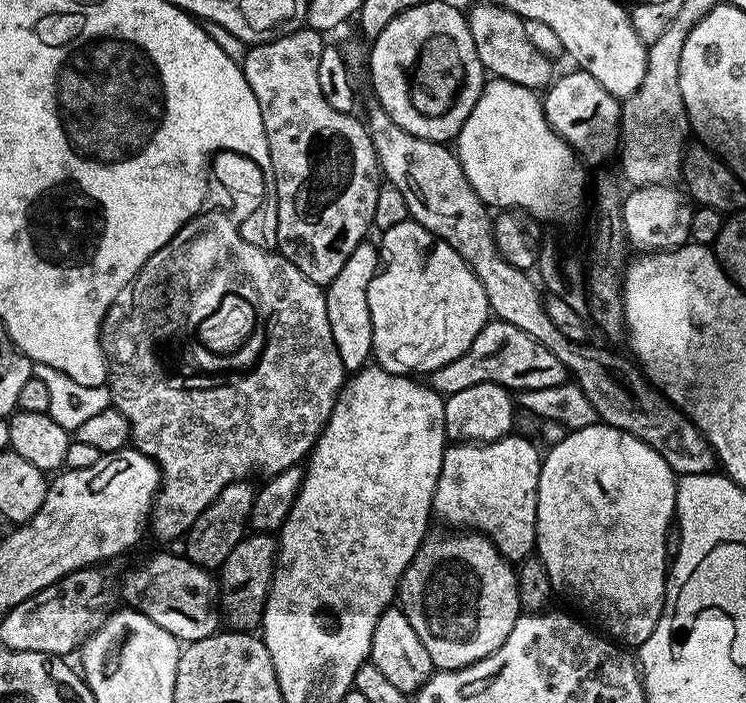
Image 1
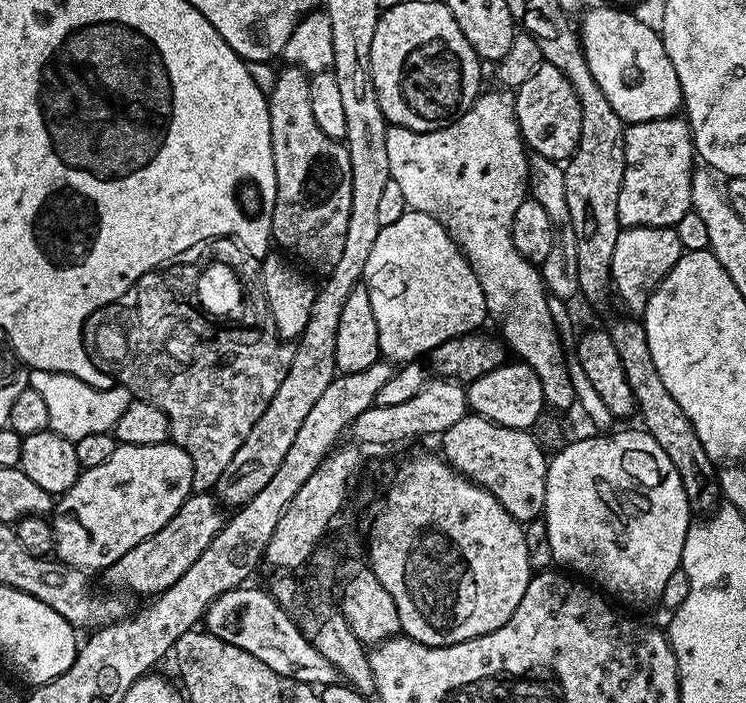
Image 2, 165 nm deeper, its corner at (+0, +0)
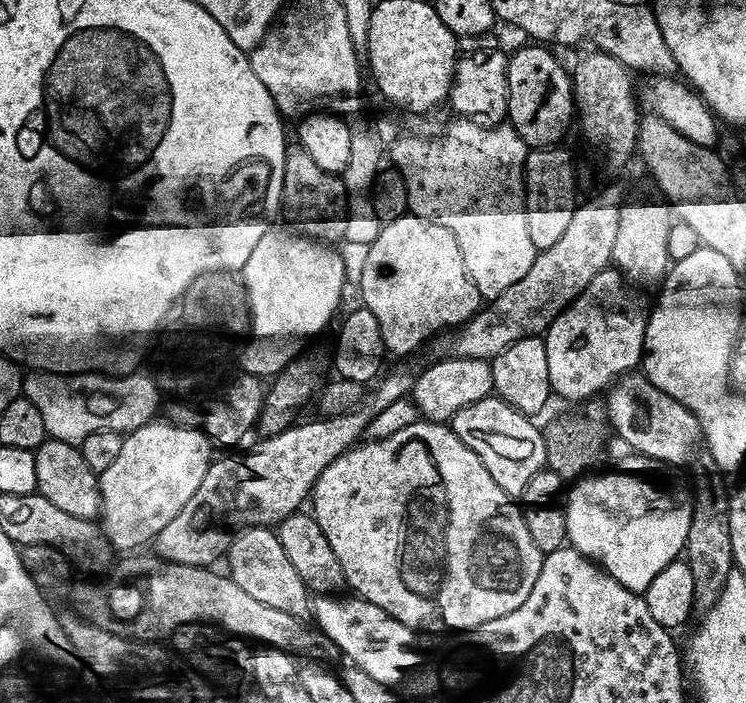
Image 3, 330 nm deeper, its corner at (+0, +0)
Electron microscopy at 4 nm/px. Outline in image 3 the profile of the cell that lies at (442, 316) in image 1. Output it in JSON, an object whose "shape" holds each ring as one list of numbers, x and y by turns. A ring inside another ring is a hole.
{"shape":[[406,214,402,218,398,218,394,222,383,225,380,233,374,238,366,251,363,253,364,265,360,268,360,296,362,299,363,307,370,310,370,314,374,314,374,318,378,318,378,330,382,330,382,342,385,349,389,353,392,352,396,356,408,356,416,347,419,346,423,340,431,338,435,332,440,332,443,328,455,329,461,324,465,324,470,317,475,316,482,307,482,299,478,292,477,286,471,281,470,274,467,273,466,265,463,262,462,252,458,248,458,241,453,233,450,232,445,226,440,226,437,222,426,221,425,218,416,217,411,214]]}

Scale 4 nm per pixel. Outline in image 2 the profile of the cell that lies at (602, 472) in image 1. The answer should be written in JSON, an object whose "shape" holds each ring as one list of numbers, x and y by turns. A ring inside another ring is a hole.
{"shape":[[643,430,615,432,613,431,611,434,592,434,596,436,588,436,585,440,576,440,573,444,572,441,565,443,564,449,555,453,548,460,546,502,544,503,542,519,546,522,552,558,557,565,569,564,573,568,571,571,577,577,591,582,597,589,607,593,609,597,617,596,618,599,625,600,628,604,652,604,654,602,656,604,661,599,670,574,682,568,680,559,682,558,682,550,690,523,690,509,686,498,686,490,682,490,682,478,678,478,678,470,674,470,674,462,670,462,670,458,666,458,666,450,662,450,662,446,658,446,658,442,654,442,654,438,649,432]]}

